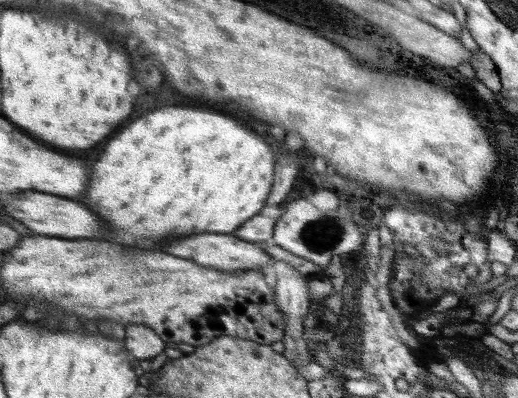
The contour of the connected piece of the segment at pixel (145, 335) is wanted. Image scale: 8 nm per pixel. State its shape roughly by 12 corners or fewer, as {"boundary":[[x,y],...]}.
{"boundary":[[127,325],[125,345],[138,360],[164,351],[163,343],[147,325]]}

